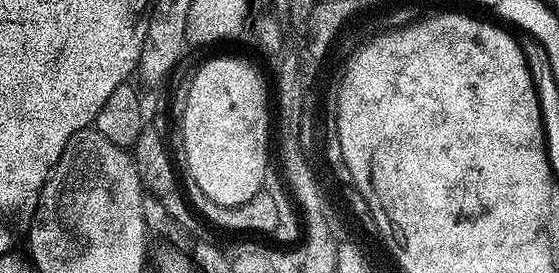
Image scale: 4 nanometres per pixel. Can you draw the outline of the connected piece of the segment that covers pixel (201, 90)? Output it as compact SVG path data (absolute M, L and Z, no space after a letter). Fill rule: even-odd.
M213 56L206 64L201 64L197 68L197 73L191 76L189 80L190 94L187 95L187 108L179 117L181 124L181 144L185 147L185 164L189 167L188 179L195 186L199 186L199 190L203 190L203 194L207 194L207 198L211 198L211 202L219 202L219 206L239 206L243 202L247 202L251 198L255 198L255 194L262 191L264 182L264 172L270 167L269 160L269 110L271 114L271 88L265 85L265 80L261 77L261 72L249 60L244 60L241 56Z

